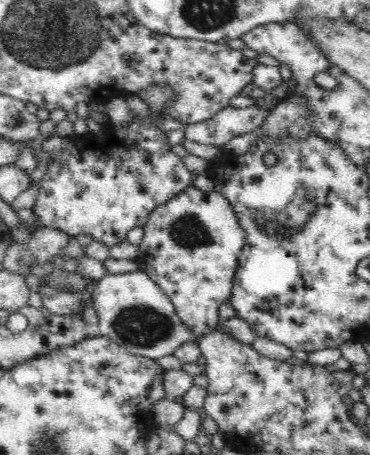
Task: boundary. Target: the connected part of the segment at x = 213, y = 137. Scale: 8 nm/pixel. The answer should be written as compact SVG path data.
M257 104L248 106L248 108L231 108L228 105L227 108L214 114L214 117L209 120L184 125L184 135L194 142L215 146L222 152L225 144L228 144L234 137L254 132L276 110L276 105L274 104L272 109L261 108Z

